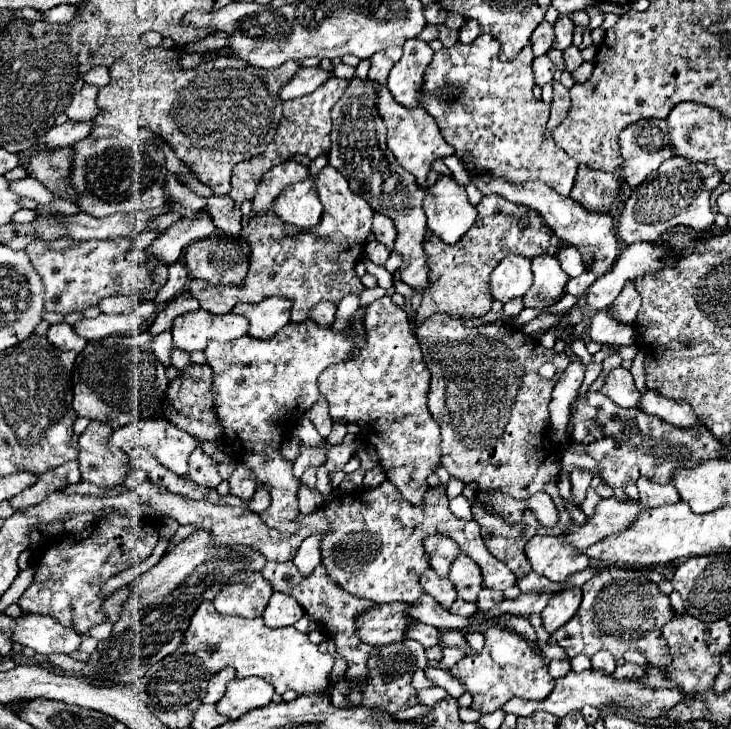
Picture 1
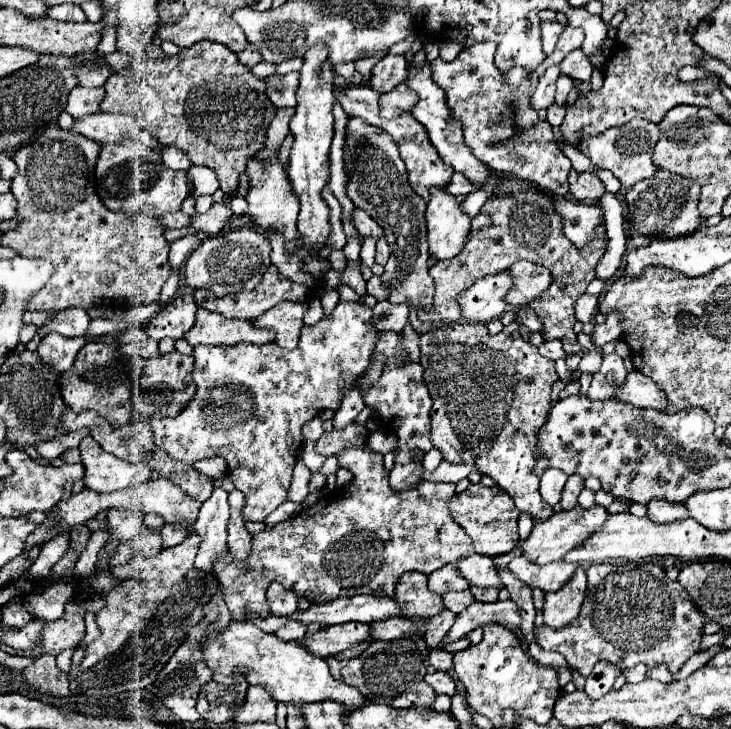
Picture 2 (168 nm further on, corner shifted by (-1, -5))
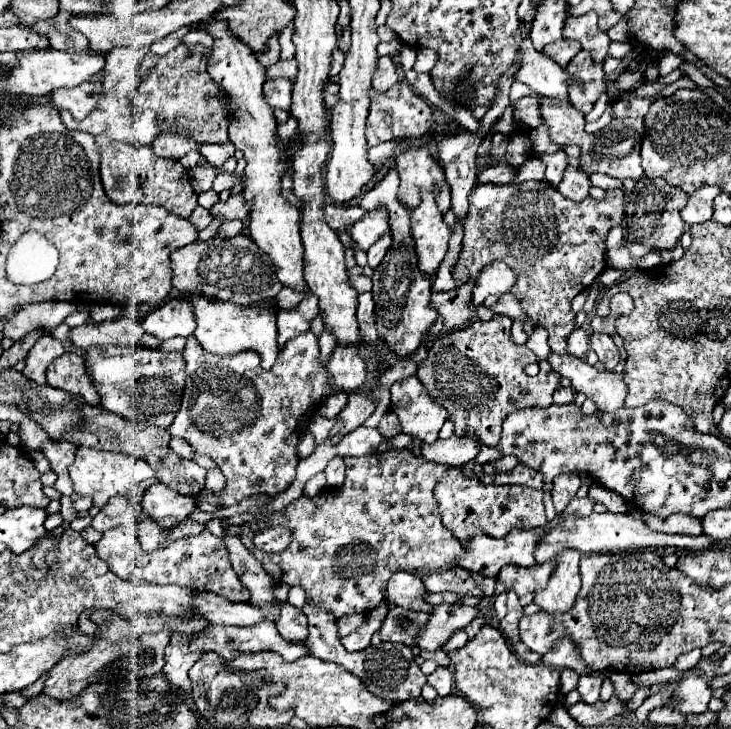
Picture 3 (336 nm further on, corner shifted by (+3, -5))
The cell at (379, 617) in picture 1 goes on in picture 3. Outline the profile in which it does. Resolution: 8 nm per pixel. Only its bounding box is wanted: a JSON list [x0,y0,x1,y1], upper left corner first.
[189,621,307,661]

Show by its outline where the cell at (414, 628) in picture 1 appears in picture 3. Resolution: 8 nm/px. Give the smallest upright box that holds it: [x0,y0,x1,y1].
[337,615,365,637]

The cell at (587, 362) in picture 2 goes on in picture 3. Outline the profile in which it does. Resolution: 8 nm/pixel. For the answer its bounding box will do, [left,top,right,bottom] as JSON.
[547,353,627,411]

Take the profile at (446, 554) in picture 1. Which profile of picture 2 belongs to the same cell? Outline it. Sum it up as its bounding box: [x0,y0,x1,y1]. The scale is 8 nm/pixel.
[429,565,467,595]

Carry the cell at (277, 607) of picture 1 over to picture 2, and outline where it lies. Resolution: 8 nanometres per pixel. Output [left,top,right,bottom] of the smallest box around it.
[275,619,307,641]

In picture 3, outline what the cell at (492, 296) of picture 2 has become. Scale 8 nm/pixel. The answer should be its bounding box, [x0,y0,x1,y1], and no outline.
[431,281,475,331]

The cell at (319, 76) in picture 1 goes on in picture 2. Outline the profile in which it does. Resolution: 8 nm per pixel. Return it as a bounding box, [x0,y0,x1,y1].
[267,72,299,107]

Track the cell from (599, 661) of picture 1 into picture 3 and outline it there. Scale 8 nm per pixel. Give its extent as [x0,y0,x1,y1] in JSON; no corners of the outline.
[577,675,603,703]

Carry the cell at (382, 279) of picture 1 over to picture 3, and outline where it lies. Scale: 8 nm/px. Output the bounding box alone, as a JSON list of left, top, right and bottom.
[351,207,389,251]

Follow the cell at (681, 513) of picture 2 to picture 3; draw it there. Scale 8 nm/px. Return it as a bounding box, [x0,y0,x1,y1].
[645,515,703,535]

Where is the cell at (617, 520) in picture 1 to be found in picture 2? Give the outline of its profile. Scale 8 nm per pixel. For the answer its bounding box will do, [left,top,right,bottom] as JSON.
[523,505,609,565]

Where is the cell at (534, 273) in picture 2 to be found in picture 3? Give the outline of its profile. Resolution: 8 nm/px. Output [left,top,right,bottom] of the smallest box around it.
[473,261,517,305]

